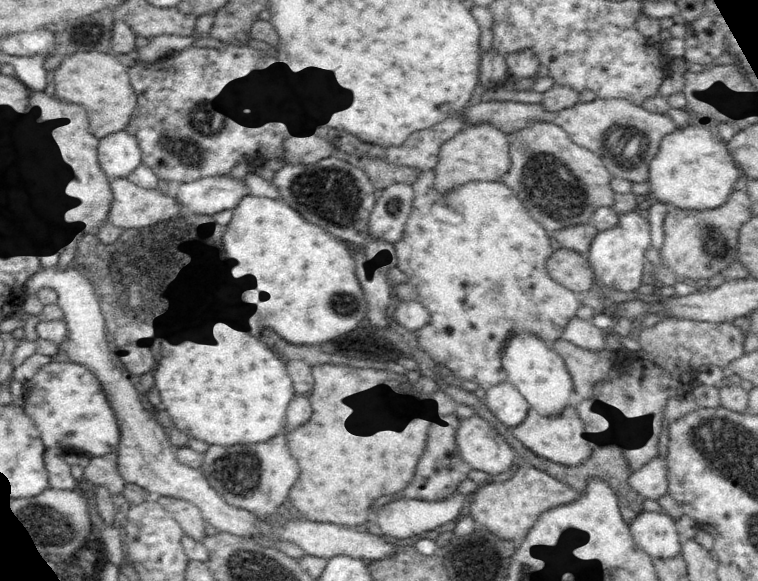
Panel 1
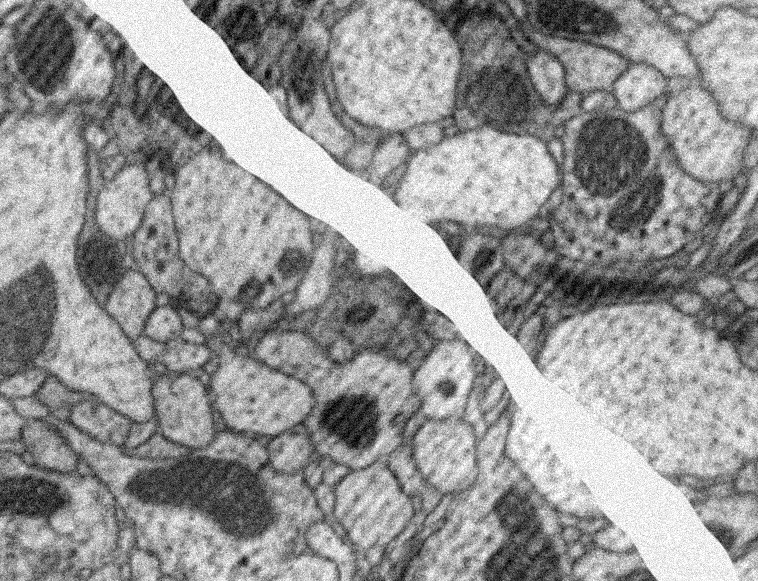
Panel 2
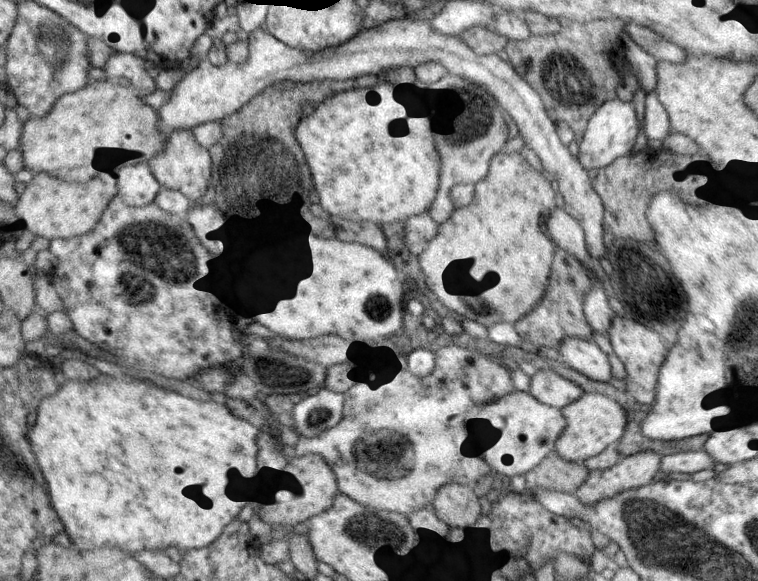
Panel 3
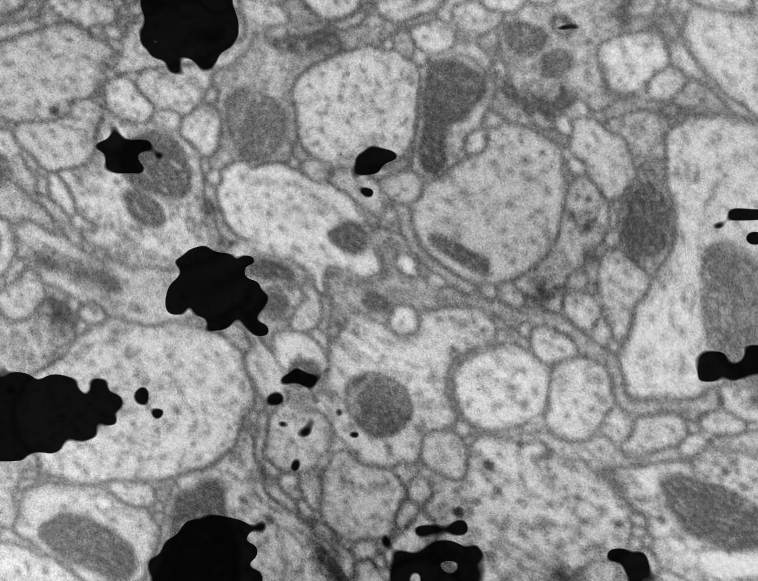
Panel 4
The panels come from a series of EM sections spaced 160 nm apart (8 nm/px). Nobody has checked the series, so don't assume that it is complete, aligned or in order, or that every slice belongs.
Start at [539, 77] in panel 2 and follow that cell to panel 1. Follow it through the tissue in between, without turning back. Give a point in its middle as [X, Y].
[206, 197]

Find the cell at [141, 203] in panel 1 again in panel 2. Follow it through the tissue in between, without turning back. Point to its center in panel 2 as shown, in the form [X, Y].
[589, 67]

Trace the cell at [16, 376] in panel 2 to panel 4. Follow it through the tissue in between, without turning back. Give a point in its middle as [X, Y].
[749, 405]

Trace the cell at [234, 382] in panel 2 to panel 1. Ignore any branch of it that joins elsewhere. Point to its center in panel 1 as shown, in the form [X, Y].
[536, 368]

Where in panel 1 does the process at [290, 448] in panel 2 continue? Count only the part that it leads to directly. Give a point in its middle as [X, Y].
[573, 270]

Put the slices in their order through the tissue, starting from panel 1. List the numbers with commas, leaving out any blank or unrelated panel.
1, 3, 4, 2

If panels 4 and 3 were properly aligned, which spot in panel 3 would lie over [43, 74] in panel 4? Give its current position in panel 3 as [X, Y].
[63, 134]

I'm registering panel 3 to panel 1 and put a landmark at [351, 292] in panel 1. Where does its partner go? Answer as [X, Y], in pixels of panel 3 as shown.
[376, 328]

